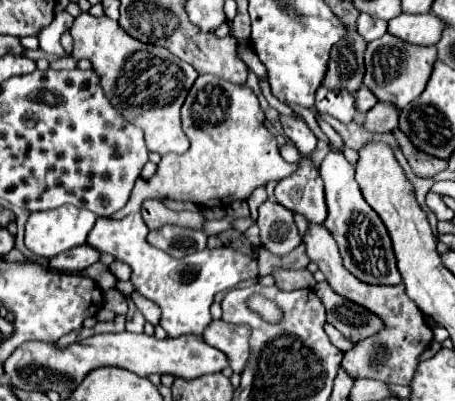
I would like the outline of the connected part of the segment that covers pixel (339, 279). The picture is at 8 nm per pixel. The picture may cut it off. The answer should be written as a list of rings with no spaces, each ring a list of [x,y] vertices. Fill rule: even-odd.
[[[309,225],[309,231],[303,237],[303,243],[307,245],[309,259],[319,265],[319,271],[325,275],[325,281],[331,285],[331,289],[347,297],[349,301],[365,307],[373,315],[377,315],[385,327],[379,333],[371,335],[369,339],[355,343],[353,349],[345,351],[341,367],[347,371],[351,379],[377,379],[387,383],[409,385],[419,365],[419,355],[429,347],[433,333],[431,333],[431,327],[425,323],[423,313],[419,313],[417,305],[407,297],[403,283],[395,287],[373,287],[373,285],[361,283],[343,267],[339,249],[331,233],[325,229],[325,225]]]

